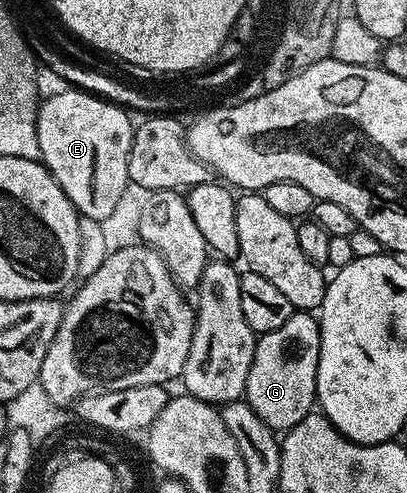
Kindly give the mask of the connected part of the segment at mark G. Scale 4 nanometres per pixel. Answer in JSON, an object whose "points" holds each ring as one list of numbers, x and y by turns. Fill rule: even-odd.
{"points":[[293,312,281,328,258,335,245,400,276,432,293,429,316,409,317,364,319,363,319,320,311,312]]}

